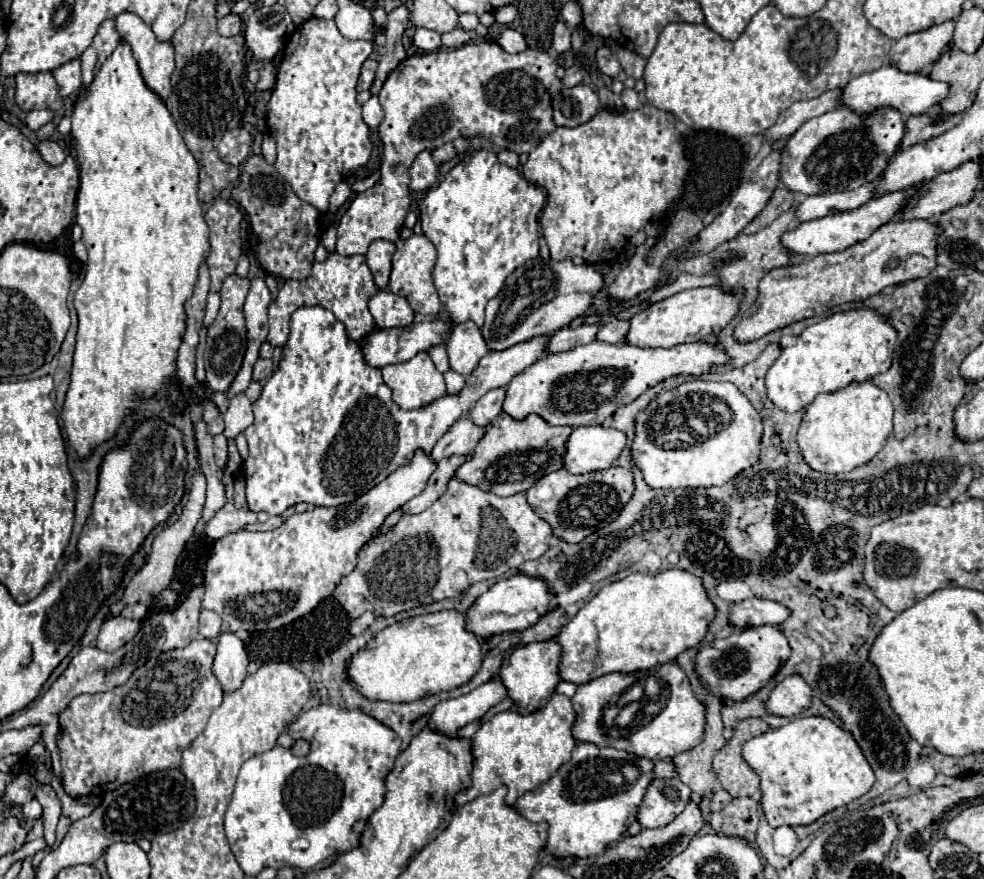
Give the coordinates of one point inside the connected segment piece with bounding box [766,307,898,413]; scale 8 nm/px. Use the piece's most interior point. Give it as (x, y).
(857, 344)

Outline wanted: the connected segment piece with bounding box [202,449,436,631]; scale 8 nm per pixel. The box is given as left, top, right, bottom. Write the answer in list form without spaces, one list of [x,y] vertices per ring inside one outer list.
[[[416,449],[414,457],[408,465],[398,467],[390,473],[382,483],[366,491],[362,497],[352,501],[350,505],[338,507],[312,507],[304,513],[294,513],[274,531],[236,531],[214,543],[212,555],[206,561],[206,593],[202,605],[206,609],[216,611],[224,625],[230,631],[270,631],[284,627],[302,615],[310,613],[322,599],[332,595],[334,587],[340,583],[344,575],[348,575],[356,567],[358,551],[372,539],[372,535],[380,529],[384,519],[406,501],[424,491],[430,475],[436,471],[436,463],[430,453]]]

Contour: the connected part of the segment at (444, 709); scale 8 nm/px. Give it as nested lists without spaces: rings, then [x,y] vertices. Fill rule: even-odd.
[[[492,679],[488,683],[482,683],[468,695],[440,701],[434,707],[434,711],[428,715],[428,727],[432,727],[432,731],[452,735],[458,729],[466,727],[468,723],[480,719],[488,709],[492,709],[506,697],[508,697],[508,691],[500,683],[500,679],[496,681]]]

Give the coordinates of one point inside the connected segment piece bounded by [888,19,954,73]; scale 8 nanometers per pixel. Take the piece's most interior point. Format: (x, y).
(913, 52)

